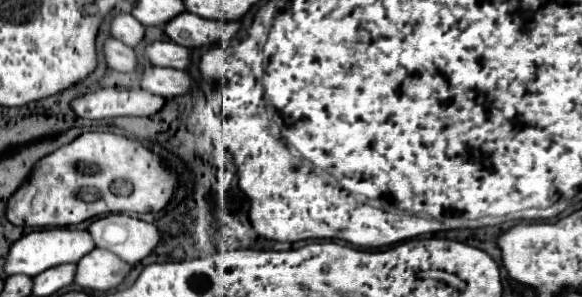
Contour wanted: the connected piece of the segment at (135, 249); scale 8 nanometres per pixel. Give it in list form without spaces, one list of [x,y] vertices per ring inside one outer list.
[[[113,213],[95,219],[89,229],[95,247],[115,253],[125,263],[139,263],[159,243],[159,231],[153,223],[145,223],[125,213]]]

